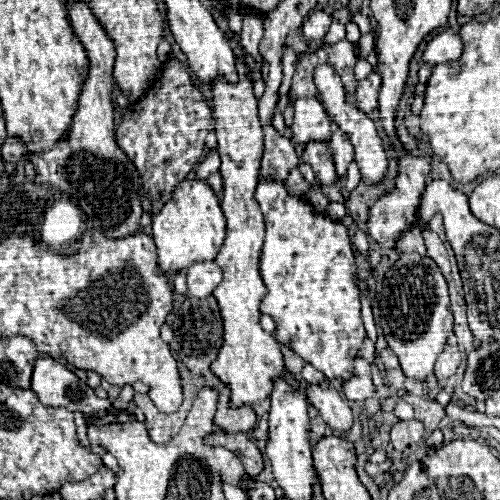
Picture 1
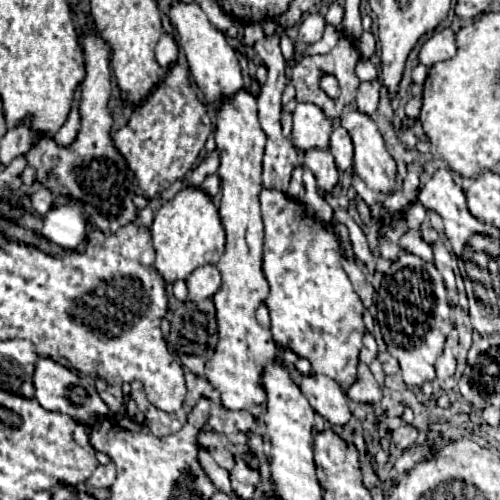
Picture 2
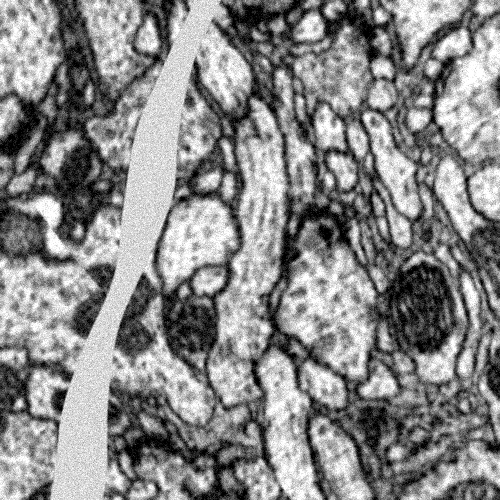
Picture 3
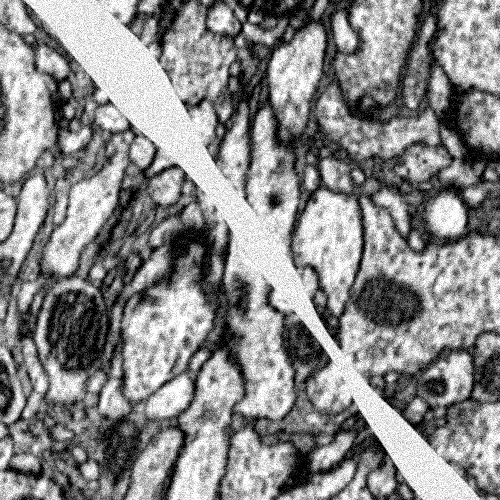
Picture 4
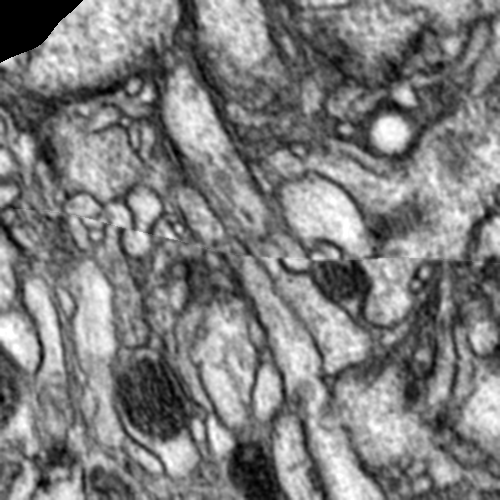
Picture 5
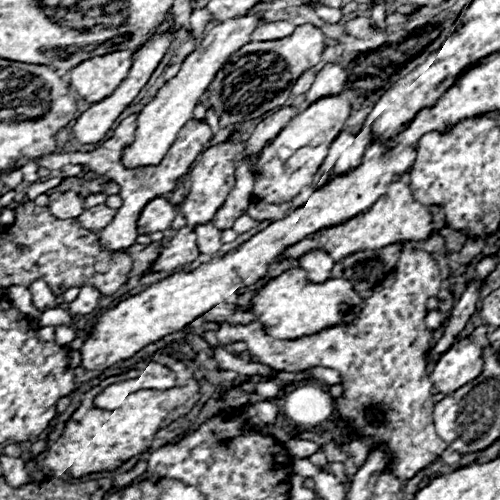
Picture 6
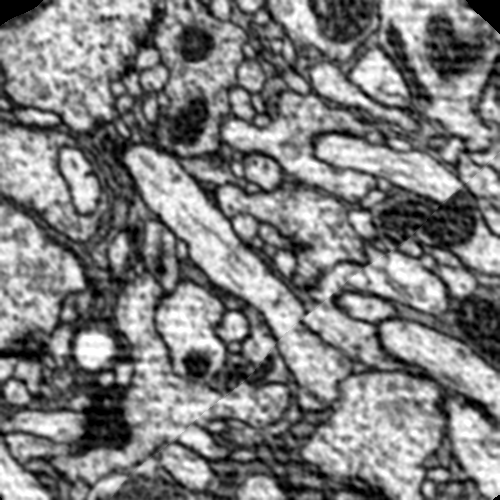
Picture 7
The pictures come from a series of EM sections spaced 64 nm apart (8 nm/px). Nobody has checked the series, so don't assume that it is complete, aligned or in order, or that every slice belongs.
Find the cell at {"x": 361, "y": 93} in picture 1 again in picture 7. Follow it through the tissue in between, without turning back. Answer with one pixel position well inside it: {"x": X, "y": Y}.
{"x": 251, "y": 75}

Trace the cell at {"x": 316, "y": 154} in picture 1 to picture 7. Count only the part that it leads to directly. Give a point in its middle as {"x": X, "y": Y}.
{"x": 267, "y": 173}

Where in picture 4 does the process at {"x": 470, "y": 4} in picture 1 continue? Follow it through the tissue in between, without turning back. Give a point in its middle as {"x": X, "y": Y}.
{"x": 9, "y": 8}

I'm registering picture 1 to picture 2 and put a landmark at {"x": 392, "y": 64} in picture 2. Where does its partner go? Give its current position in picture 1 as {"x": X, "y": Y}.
{"x": 392, "y": 64}

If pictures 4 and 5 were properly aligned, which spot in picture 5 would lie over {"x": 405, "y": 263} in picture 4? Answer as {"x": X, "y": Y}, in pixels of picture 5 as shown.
{"x": 392, "y": 182}

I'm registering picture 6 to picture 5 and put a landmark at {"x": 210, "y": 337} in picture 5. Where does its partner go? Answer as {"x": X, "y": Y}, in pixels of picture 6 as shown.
{"x": 267, "y": 169}

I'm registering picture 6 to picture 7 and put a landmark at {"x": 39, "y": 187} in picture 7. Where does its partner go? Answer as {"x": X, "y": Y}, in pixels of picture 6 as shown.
{"x": 139, "y": 419}

